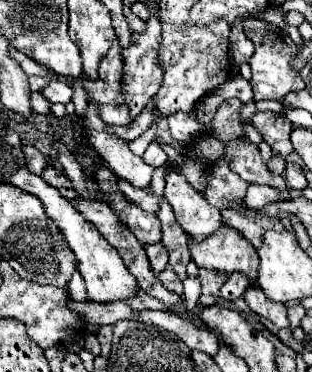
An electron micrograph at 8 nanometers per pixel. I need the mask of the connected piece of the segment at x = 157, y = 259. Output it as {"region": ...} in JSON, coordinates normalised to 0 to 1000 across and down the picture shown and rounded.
{"region":[[[510,648],[510,653],[471,659],[471,664],[465,664],[465,675],[471,675],[471,691],[478,691],[478,702],[484,702],[484,718],[490,718],[490,728],[516,734],[516,728],[535,718],[535,696],[542,696],[542,685],[535,685],[535,669],[522,664],[522,653]]]}

